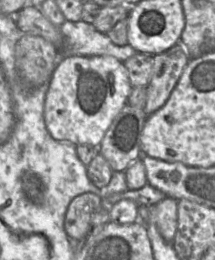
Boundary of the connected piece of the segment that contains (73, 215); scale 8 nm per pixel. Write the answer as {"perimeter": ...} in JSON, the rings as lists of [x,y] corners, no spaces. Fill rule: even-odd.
{"perimeter":[[[93,193],[75,197],[69,204],[64,229],[72,241],[81,240],[87,233],[93,217],[103,206],[103,199]]]}

